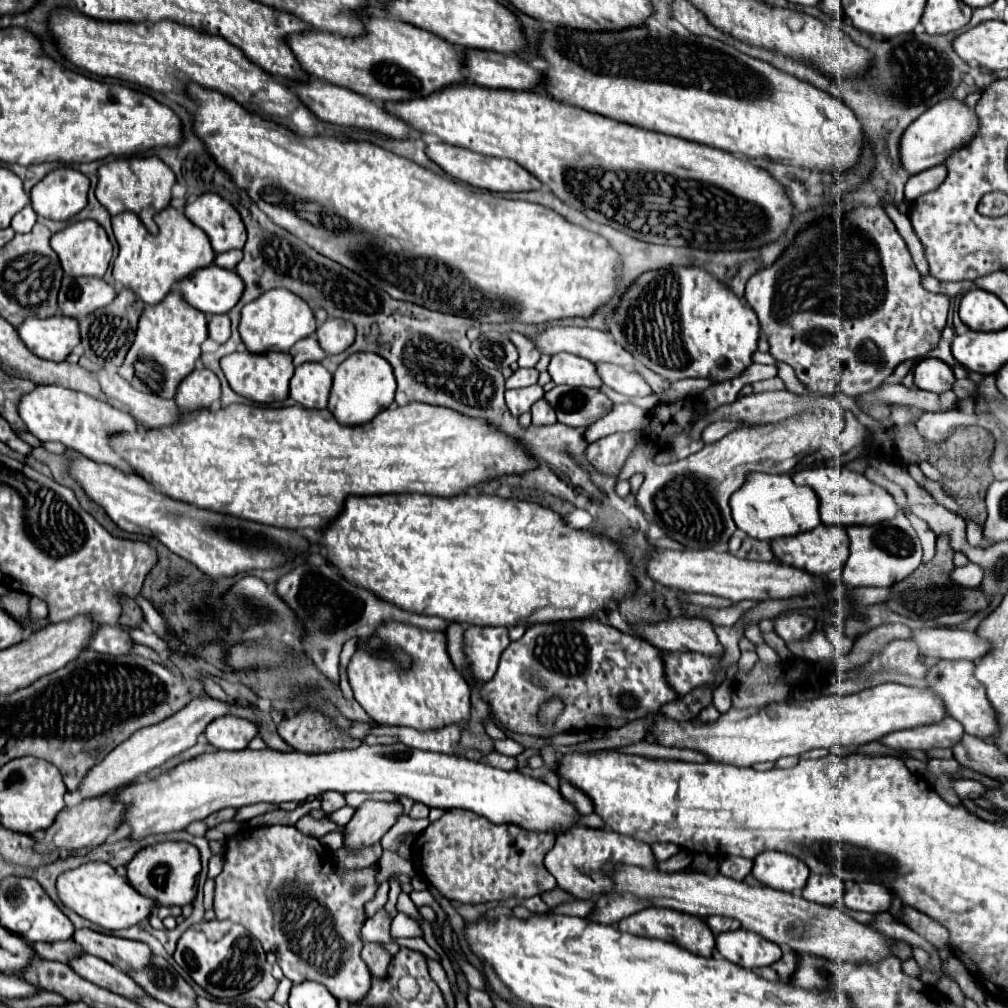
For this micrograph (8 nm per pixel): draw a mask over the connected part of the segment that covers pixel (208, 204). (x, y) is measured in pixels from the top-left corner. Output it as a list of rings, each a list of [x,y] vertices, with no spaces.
[[[206,192],[198,196],[194,202],[188,202],[184,214],[192,224],[196,224],[208,234],[212,248],[218,254],[232,248],[244,248],[246,242],[244,222],[238,210],[222,196]]]

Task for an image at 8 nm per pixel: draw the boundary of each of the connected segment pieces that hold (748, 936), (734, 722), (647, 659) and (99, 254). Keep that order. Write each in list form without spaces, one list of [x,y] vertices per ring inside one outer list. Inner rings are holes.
[[[744,928],[736,932],[722,932],[716,936],[716,950],[730,962],[742,968],[758,968],[770,966],[780,956],[782,950],[776,944],[770,944],[762,936],[754,932],[746,932]]]
[[[880,684],[862,690],[852,696],[820,696],[808,702],[782,702],[772,708],[730,708],[714,724],[698,722],[674,722],[658,716],[658,724],[650,730],[662,746],[692,748],[708,754],[714,762],[752,766],[756,762],[772,760],[782,756],[800,756],[812,748],[832,746],[860,746],[872,740],[880,740],[890,732],[938,724],[948,712],[942,700],[932,688],[902,686],[902,684]]]
[[[590,618],[528,626],[524,636],[502,652],[494,678],[480,688],[480,698],[506,728],[546,738],[570,730],[596,730],[602,724],[606,728],[620,728],[630,720],[656,712],[662,704],[676,700],[678,694],[666,680],[658,648]],[[622,692],[632,694],[638,706],[630,710],[622,708],[618,704]],[[552,698],[560,698],[564,710],[552,726],[546,726],[540,722],[540,706]]]
[[[80,220],[80,222],[66,226],[64,230],[52,234],[50,244],[60,258],[62,270],[68,276],[98,276],[98,278],[102,278],[112,260],[112,244],[106,236],[106,230],[96,220]]]

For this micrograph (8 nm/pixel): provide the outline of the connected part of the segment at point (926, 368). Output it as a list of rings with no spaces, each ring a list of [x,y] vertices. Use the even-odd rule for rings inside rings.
[[[922,358],[914,368],[914,384],[920,390],[944,394],[952,390],[956,378],[952,368],[938,358]]]

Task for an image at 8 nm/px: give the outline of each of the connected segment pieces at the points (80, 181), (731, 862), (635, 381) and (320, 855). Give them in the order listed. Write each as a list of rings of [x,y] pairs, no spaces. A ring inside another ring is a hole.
[[[56,168],[30,190],[30,202],[38,216],[70,220],[84,206],[90,180],[74,168]]]
[[[724,856],[718,864],[718,872],[730,878],[736,878],[736,880],[744,880],[744,876],[750,874],[753,863],[753,860],[747,858]]]
[[[598,364],[596,368],[598,368],[602,382],[620,394],[626,394],[626,396],[648,396],[648,394],[652,394],[652,388],[636,372],[630,372],[626,368],[618,368],[614,364]]]
[[[260,826],[260,828],[246,828],[242,832],[248,834],[234,834],[226,842],[224,852],[224,870],[216,878],[214,888],[214,912],[218,920],[232,920],[242,924],[256,936],[264,950],[276,952],[278,966],[282,968],[284,976],[294,984],[304,980],[312,980],[324,984],[334,998],[346,998],[348,1002],[360,1000],[370,990],[372,974],[366,962],[360,958],[362,940],[360,930],[366,922],[364,906],[370,902],[378,890],[376,874],[378,866],[372,864],[364,870],[350,870],[338,874],[334,864],[330,862],[328,848],[322,846],[316,838],[304,836],[294,826]]]

